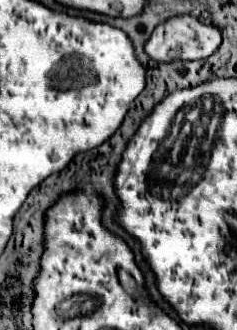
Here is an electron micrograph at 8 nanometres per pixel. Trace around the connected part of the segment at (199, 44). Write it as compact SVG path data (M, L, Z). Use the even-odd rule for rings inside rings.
M173 16L167 22L159 24L149 42L145 44L145 50L151 58L155 58L157 62L173 62L173 60L201 60L211 56L219 46L221 46L221 30L215 24L207 24L197 16Z

